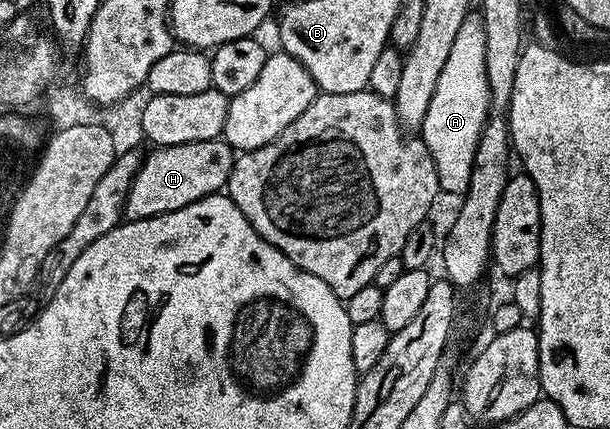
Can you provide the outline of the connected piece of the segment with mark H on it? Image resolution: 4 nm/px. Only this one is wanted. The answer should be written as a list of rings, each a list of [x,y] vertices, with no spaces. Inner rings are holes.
[[[215,138],[206,142],[163,146],[152,152],[154,154],[144,155],[125,201],[124,217],[134,222],[175,212],[195,200],[224,191],[235,157],[235,151],[228,142]]]

